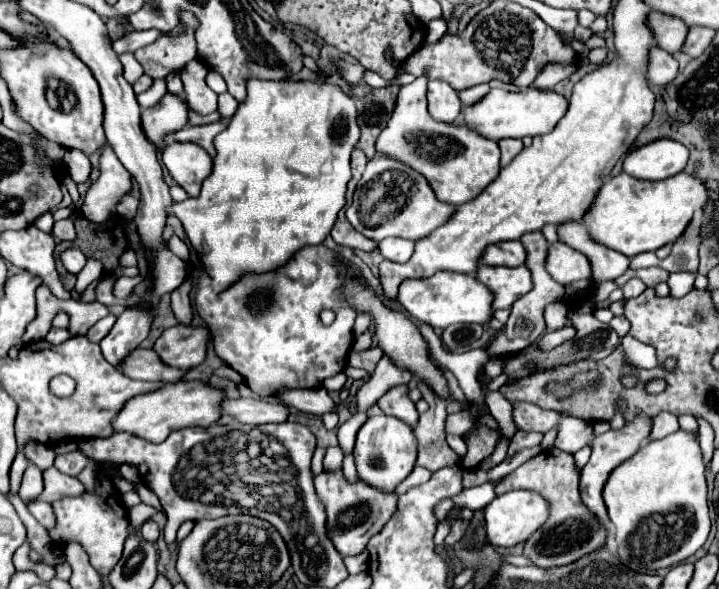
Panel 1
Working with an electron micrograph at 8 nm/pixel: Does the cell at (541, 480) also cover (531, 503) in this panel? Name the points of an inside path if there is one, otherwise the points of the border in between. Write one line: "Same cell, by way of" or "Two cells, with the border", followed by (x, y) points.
Two cells, with the border (506, 494), (512, 490), (528, 489), (538, 492), (539, 495), (547, 498), (547, 501), (550, 503), (549, 517), (547, 517), (546, 523), (536, 531)

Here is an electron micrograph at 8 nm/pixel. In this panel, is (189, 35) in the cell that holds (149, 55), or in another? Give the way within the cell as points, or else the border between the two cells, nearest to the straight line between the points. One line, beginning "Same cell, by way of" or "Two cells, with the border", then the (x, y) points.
Same cell, by way of (166, 61)

